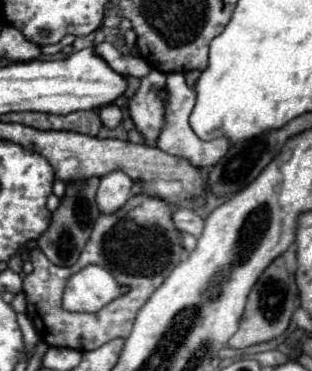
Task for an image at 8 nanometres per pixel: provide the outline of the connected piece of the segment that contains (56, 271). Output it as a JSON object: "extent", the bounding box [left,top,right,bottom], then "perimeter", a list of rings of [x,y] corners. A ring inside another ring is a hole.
{"extent":[23,198,183,352],"perimeter":[[[143,198],[137,208],[131,208],[131,210],[121,208],[115,214],[101,214],[93,226],[93,232],[91,232],[91,238],[89,238],[85,250],[81,252],[79,260],[73,266],[53,266],[45,258],[45,254],[41,254],[39,248],[31,252],[33,272],[23,278],[23,292],[27,298],[27,316],[33,322],[33,326],[37,328],[41,340],[49,346],[65,346],[65,348],[73,348],[79,352],[89,352],[89,350],[103,346],[105,342],[111,342],[113,338],[127,338],[131,334],[131,328],[133,328],[133,322],[135,322],[139,308],[149,300],[149,296],[163,284],[163,280],[171,274],[171,270],[181,260],[181,248],[183,248],[181,236],[173,226],[171,206],[165,200]],[[89,264],[97,264],[97,266],[107,268],[117,278],[117,282],[127,284],[131,290],[127,294],[115,298],[111,304],[107,304],[97,314],[73,314],[73,312],[63,310],[61,308],[61,296],[63,296],[63,286],[65,286],[67,278],[71,274],[75,274],[79,268],[85,268]]]}

